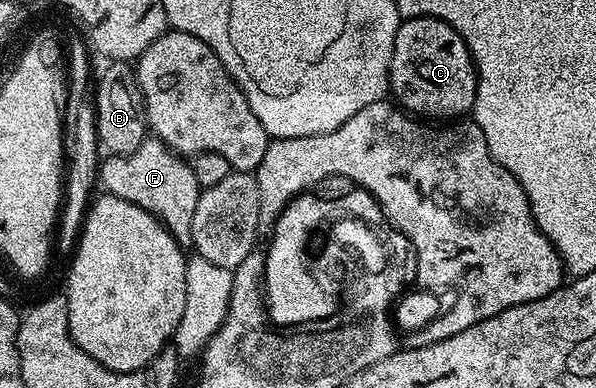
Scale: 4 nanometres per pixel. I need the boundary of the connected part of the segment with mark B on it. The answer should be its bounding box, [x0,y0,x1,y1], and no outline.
[93,62,148,156]

